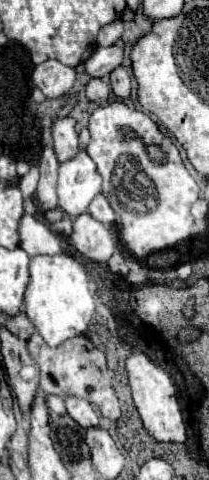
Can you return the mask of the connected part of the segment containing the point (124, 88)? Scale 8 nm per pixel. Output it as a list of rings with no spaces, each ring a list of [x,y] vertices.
[[[118,65],[114,71],[110,71],[110,85],[112,85],[112,91],[116,93],[116,97],[120,97],[120,99],[130,97],[130,75],[122,65]]]

